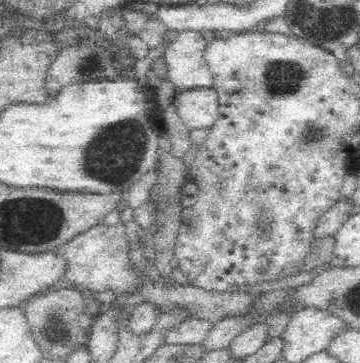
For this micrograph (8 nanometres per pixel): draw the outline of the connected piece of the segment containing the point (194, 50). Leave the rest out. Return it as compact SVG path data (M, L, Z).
M182 30L177 38L171 39L161 54L163 76L151 74L154 86L167 82L175 92L210 87L213 82L207 63L201 59L199 48L205 39L198 31Z

